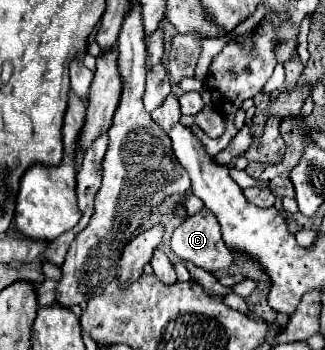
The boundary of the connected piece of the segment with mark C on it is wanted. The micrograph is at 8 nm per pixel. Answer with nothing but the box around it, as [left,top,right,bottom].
[171,207,233,271]

